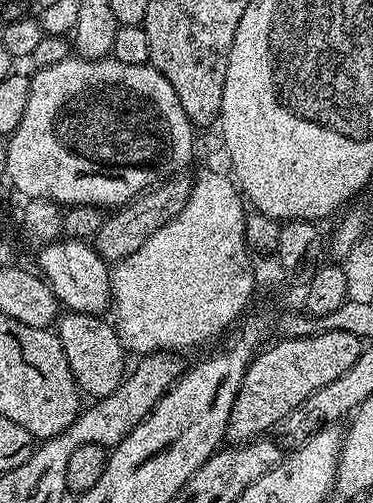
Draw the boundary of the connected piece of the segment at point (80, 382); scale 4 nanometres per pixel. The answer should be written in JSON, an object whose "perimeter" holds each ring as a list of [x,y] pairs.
{"perimeter":[[[67,312],[58,319],[57,333],[61,340],[61,348],[65,348],[65,356],[69,360],[69,368],[75,377],[75,385],[88,399],[98,400],[117,392],[129,370],[128,355],[123,349],[119,333],[110,321],[98,314],[77,314]]]}

